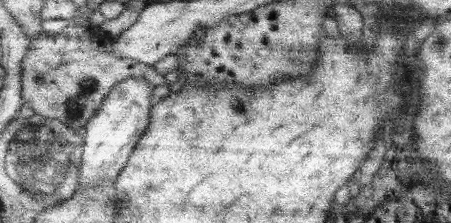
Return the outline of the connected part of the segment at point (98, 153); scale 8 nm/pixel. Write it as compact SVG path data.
M127 79L113 93L109 94L108 101L105 102L103 109L97 114L91 122L88 123L87 134L85 137L85 163L82 163L83 177L81 177L81 185L95 185L103 179L115 179L121 175L121 171L129 165L131 157L136 153L139 147L139 141L145 138L147 130L153 119L153 108L155 108L155 87L145 81L145 79Z

